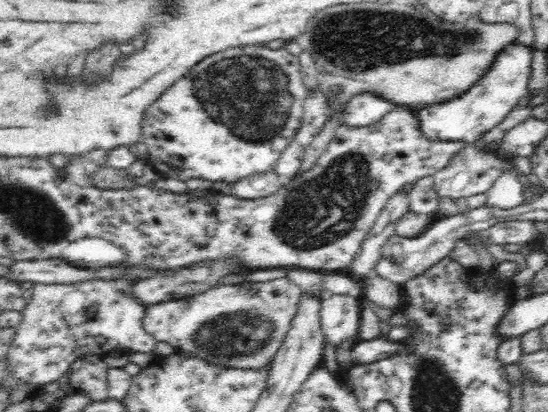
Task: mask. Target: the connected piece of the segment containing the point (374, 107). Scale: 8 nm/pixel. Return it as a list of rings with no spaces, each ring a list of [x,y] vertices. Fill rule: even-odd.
[[[371,93],[351,99],[342,118],[342,125],[359,129],[375,125],[397,106],[388,100],[377,98]]]

